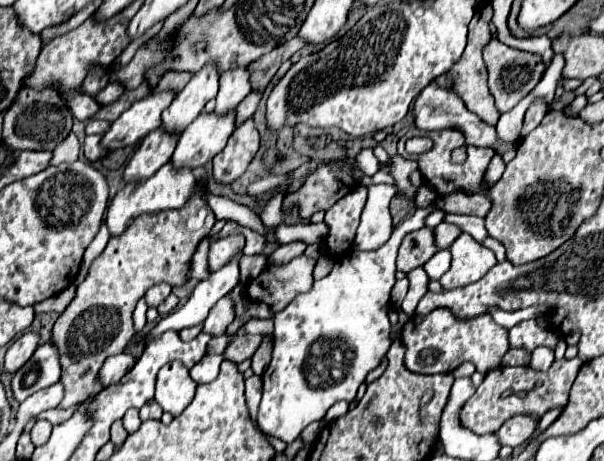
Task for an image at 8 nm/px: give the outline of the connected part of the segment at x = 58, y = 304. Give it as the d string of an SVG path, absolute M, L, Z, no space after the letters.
M70 286L70 288L66 288L64 292L60 292L58 296L54 296L54 298L48 298L48 300L44 300L44 302L38 302L36 306L34 306L34 312L36 314L42 314L42 312L58 312L58 314L62 314L62 310L68 306L68 302L74 298L74 292L76 292L76 286Z

